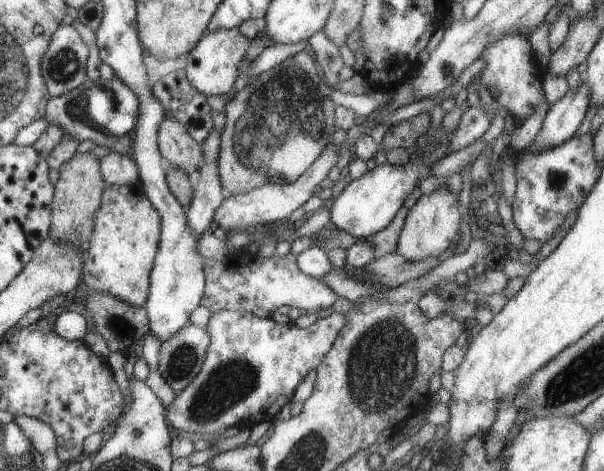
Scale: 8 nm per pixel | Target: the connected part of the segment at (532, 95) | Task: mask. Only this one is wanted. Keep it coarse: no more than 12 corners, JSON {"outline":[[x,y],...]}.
{"outline":[[500,37],[472,77],[512,118],[546,101],[527,39]]}

